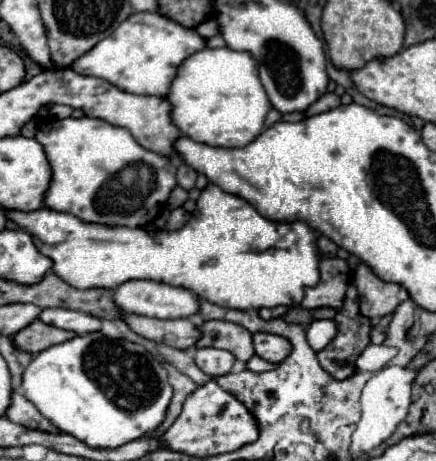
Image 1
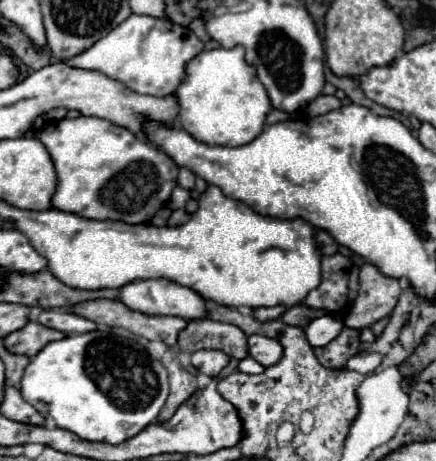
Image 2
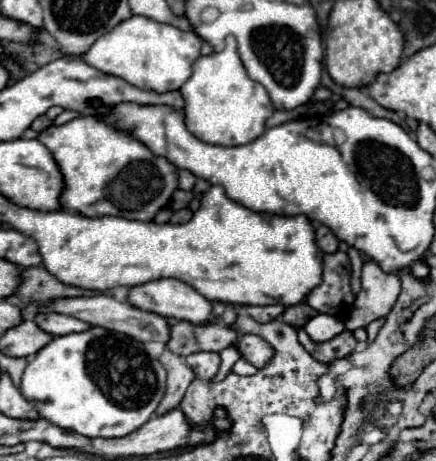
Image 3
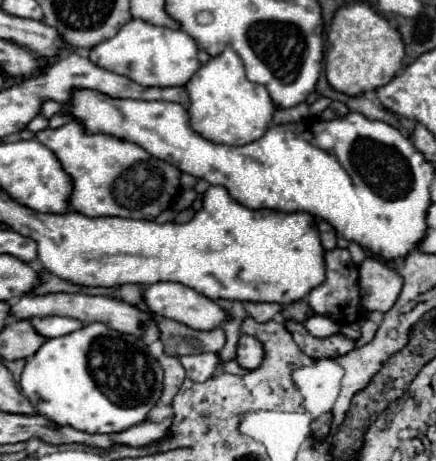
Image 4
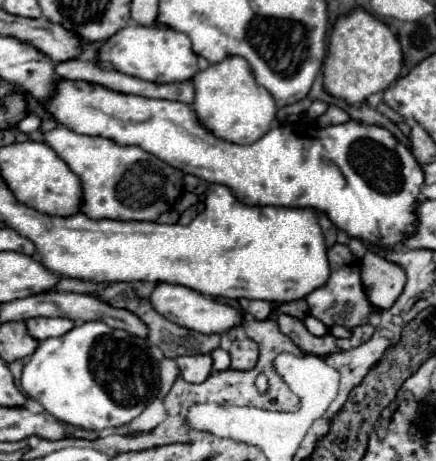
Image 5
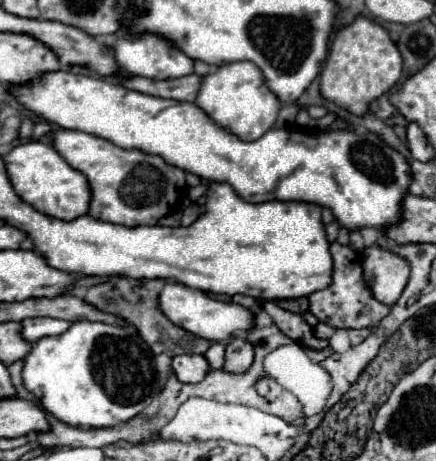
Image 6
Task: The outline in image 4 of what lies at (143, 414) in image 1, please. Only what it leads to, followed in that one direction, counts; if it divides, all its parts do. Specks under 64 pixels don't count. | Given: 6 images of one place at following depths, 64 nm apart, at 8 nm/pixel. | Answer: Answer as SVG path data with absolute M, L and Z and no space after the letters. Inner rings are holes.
M92 322L66 336L48 338L26 362L20 388L38 406L40 414L56 424L68 424L90 434L110 434L146 418L162 394L162 378L158 360L148 356L142 340L138 344L134 336L124 336L100 322Z

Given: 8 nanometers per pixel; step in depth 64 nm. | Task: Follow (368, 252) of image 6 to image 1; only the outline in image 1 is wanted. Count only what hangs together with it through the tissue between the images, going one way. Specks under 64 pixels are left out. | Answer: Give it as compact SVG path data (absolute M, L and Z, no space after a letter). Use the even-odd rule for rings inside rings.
M360 264L354 272L354 284L358 288L358 300L360 300L360 314L368 318L382 318L386 314L392 314L398 300L398 284L380 280L372 268L366 264Z

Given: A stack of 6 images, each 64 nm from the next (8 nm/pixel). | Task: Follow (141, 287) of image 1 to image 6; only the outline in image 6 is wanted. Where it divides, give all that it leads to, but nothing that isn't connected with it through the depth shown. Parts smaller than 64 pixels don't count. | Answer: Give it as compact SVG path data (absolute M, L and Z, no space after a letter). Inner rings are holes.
M168 282L164 286L164 290L160 292L160 310L180 328L184 328L186 332L192 332L194 336L200 336L204 340L210 342L222 342L232 338L238 330L250 330L254 328L254 314L252 310L234 304L234 302L220 302L212 296L208 296L202 290L196 288L188 288L180 282Z

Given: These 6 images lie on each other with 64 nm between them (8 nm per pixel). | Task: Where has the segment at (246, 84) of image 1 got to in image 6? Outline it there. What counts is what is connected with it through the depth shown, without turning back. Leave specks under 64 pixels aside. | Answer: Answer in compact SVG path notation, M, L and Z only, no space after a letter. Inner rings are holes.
M232 62L220 66L214 74L204 76L196 104L222 128L228 128L242 140L258 140L268 132L282 108L282 102L266 86L264 74L252 62Z

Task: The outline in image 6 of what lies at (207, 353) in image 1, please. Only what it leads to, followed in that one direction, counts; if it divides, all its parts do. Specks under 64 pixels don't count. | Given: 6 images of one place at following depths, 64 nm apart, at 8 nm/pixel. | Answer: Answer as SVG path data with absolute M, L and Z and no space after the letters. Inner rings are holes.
M182 354L172 358L172 372L180 382L186 382L186 384L200 382L208 370L210 366L206 358L200 354Z

